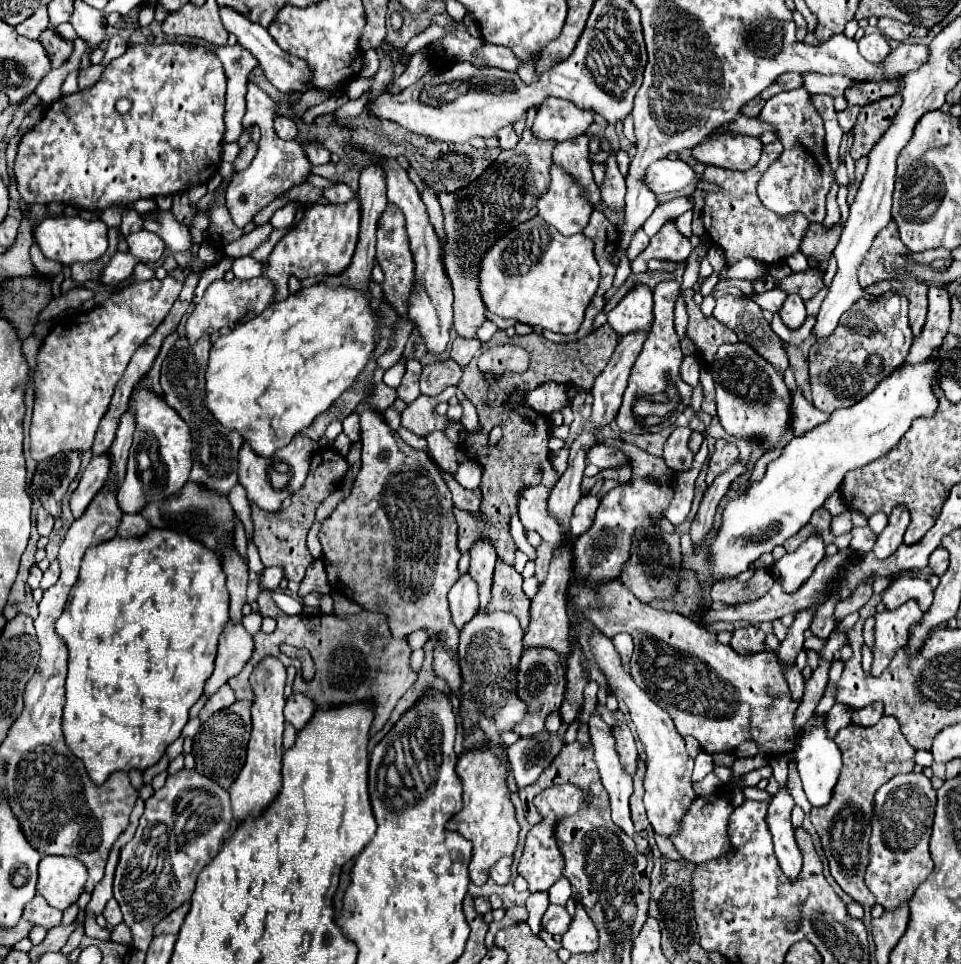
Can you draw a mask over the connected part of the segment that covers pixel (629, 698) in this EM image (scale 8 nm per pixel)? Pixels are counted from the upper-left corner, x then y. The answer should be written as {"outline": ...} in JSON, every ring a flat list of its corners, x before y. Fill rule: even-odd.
{"outline":[[595,634,591,640,591,648,599,660,599,666,607,674,613,690,625,700,631,712,631,720,637,726,639,738,645,744,645,754,647,754,647,776,645,776,645,808,649,822,653,824,653,830,657,836,671,838,681,830,681,820,685,812,689,810,689,804,695,800,693,784,691,784,691,772,693,772,693,760,685,752,685,740,679,736,671,716,655,704,635,682,633,678,623,670,619,654,615,652,611,638,603,634]]}

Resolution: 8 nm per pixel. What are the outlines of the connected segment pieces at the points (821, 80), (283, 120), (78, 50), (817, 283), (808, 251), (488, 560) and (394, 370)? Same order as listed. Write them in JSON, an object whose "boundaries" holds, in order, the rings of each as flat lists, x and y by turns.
{"boundaries":[[[807,72,807,74,801,74,801,76,803,76,803,88,809,94,829,94,833,98,843,94,843,90,851,84,851,80,841,76,841,74]],[[277,116,277,118,275,118,275,132,277,132,277,136,279,136,281,140,293,140,299,130,297,130,297,126,295,126,295,122,293,122,291,118,287,118,287,116]],[[77,38,77,42,73,42,73,54,67,62,59,66,57,70,53,70,49,76,45,76,45,80,41,80,41,84,35,88,35,94,41,98,41,102,45,104,53,104,55,100,61,98,61,82,67,78,69,72,79,70,81,66,81,58,87,50,87,44,83,38]],[[807,268,805,272,793,272,785,280,781,280,777,284,777,288,781,288,781,290,797,290,797,294,803,300,809,300,819,290,825,288,823,274,825,274,825,270,821,270,821,268]],[[841,220,831,228,825,228,823,222,811,222,809,232,805,234,805,244,803,244,801,252,805,256,817,258,819,262,825,260,837,246,837,240,839,240,842,230,843,222]],[[481,538,471,546,471,566,469,572,479,584,479,600,481,600,481,610,485,610,485,604,489,602,489,590,491,590,491,578,493,578,493,568,497,562,495,546,489,538]],[[401,356,397,364,393,364,389,370,385,370,383,382,385,382,387,386,391,386,391,388,397,388,397,386,401,384,401,380,403,380,403,374,405,374,405,362,407,362,407,360,405,360,405,356]]]}

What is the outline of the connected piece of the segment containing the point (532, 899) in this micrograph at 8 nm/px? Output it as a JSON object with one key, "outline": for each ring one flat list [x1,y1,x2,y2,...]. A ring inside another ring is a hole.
{"outline":[[535,892,527,898,527,912,529,912,529,918,527,918,527,924,531,926,532,932,539,934,539,930,542,929,542,918,549,906,549,896,547,892]]}

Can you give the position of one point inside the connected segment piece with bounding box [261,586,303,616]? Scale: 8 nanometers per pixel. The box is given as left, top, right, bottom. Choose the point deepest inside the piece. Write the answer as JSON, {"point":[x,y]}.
{"point":[289,605]}

